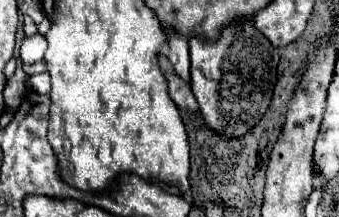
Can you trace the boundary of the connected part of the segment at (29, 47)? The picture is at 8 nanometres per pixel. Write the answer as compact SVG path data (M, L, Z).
M38 33L31 37L25 36L20 48L20 58L26 64L38 62L44 57L47 46L46 38Z

